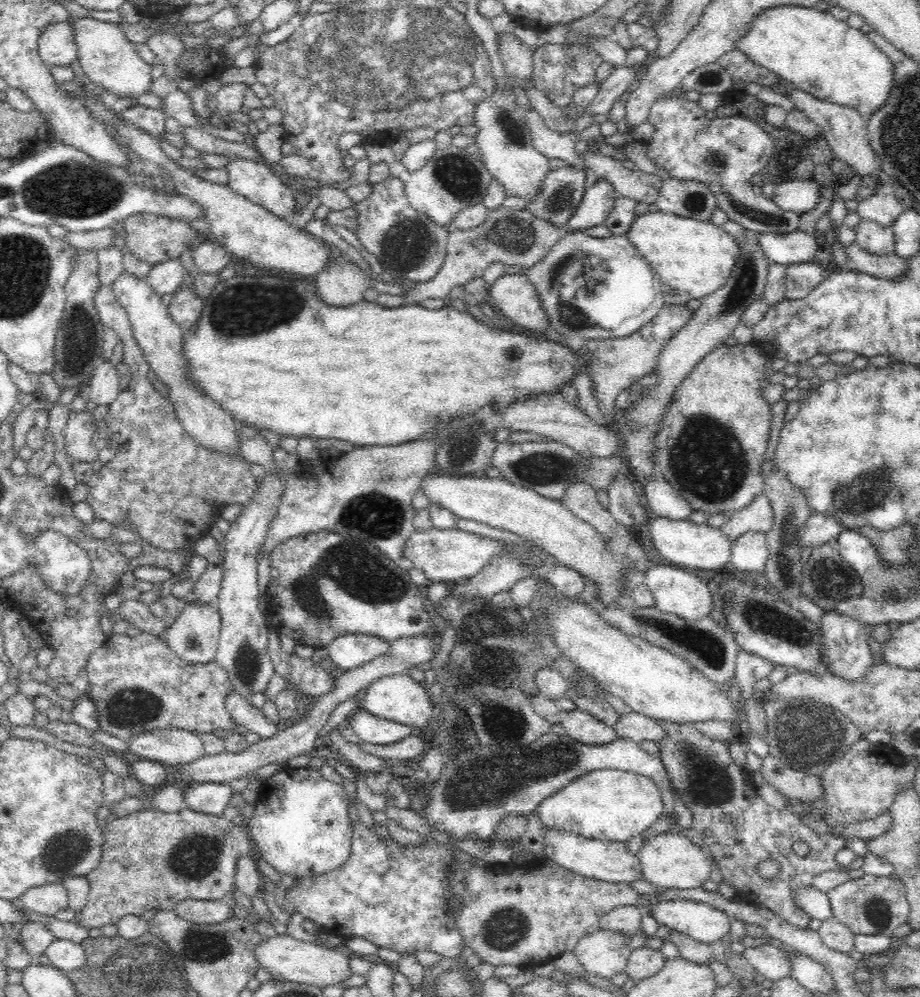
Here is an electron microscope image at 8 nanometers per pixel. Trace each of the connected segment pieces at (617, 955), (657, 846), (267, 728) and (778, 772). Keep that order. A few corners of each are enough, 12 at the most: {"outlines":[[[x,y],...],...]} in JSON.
{"outlines":[[[600,930],[573,952],[588,974],[610,979],[625,972],[628,956],[646,948],[631,935]],[[686,833],[646,840],[637,857],[658,888],[710,880],[715,860]],[[231,691],[226,708],[237,726],[268,740],[283,729]],[[770,754],[766,782],[786,798],[820,803],[817,776],[793,770]]]}

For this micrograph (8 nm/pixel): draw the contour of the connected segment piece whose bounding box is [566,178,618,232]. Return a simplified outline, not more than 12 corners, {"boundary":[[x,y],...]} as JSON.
{"boundary":[[599,178],[588,184],[569,231],[604,225],[617,197]]}

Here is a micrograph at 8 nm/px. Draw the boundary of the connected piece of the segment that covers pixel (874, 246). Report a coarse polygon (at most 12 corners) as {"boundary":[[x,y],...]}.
{"boundary":[[860,220],[856,244],[870,254],[896,252],[892,227]]}

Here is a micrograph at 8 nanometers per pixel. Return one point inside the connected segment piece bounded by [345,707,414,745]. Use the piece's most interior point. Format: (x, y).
(371, 729)

